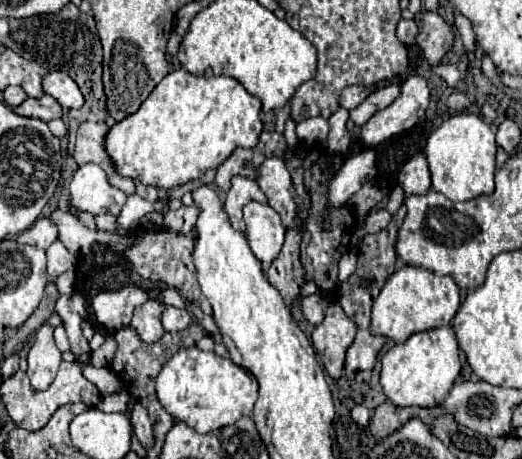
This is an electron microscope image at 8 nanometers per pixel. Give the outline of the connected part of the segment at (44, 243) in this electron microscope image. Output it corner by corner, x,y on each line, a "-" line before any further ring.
40,217
30,229
26,229
24,233
20,233
16,237
16,241
20,245
38,245
40,249
48,249
58,237
58,231
56,227
46,219
46,217

